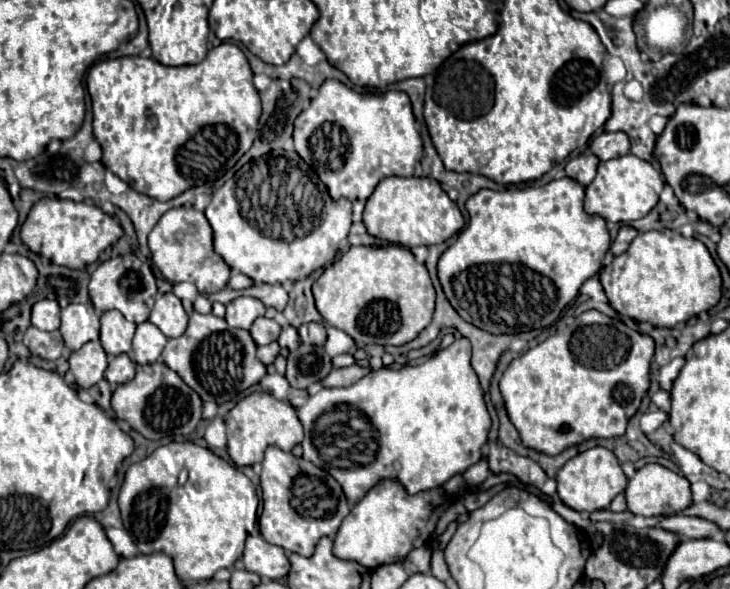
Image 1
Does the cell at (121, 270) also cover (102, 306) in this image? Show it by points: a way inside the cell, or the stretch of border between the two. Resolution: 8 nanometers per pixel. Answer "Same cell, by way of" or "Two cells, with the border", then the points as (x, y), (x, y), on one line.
Same cell, by way of (108, 281)

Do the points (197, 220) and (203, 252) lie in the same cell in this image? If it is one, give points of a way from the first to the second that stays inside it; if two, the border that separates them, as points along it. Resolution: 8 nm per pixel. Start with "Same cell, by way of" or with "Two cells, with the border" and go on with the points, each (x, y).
Same cell, by way of (207, 250)

